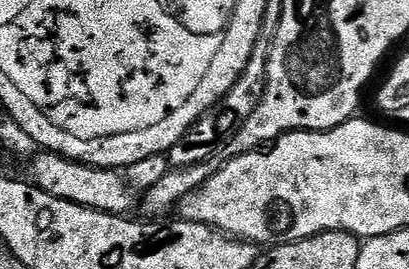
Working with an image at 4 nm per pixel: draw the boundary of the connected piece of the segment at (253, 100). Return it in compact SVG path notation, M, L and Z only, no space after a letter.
M260 28L259 37L251 49L247 65L243 73L239 73L239 81L231 85L229 92L215 105L211 105L211 109L207 109L207 113L203 113L203 117L199 117L195 125L191 125L191 129L187 129L187 133L183 133L183 137L179 137L179 141L171 145L167 154L147 157L144 161L135 161L135 165L124 168L124 177L134 192L144 193L147 189L151 189L151 185L157 184L162 177L167 177L171 168L190 167L207 161L223 145L232 141L234 133L243 129L243 125L247 125L251 113L255 113L255 109L259 109L259 101L263 101L269 54L274 41L275 35L269 35L269 31Z

